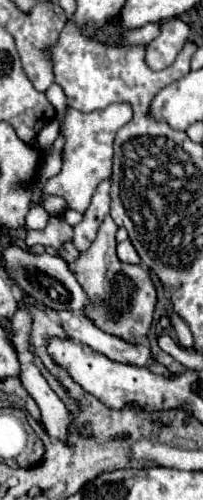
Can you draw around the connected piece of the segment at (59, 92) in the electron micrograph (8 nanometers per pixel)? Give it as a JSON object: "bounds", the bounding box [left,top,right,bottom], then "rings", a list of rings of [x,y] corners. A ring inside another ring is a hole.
{"bounds":[45,83,69,119],"rings":[[[53,83],[45,95],[47,95],[47,99],[51,101],[51,105],[55,107],[55,111],[57,111],[57,119],[63,119],[63,115],[65,115],[67,109],[69,109],[69,107],[67,107],[67,97],[65,97],[63,89],[61,89],[59,85]]]}

